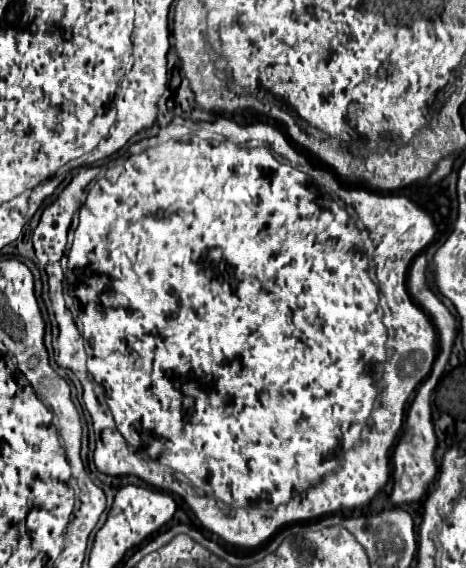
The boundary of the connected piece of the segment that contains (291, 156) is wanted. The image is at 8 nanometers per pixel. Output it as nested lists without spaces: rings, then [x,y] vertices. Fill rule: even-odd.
[[[176,116],[176,117],[174,117],[174,118],[173,118],[173,120],[172,120],[172,121],[171,121],[171,122],[170,122],[170,123],[169,123],[169,124],[168,124],[168,125],[167,125],[167,128],[163,128],[163,129],[162,129],[162,130],[161,130],[161,131],[160,131],[160,132],[159,132],[159,134],[158,134],[158,135],[157,135],[157,136],[153,136],[153,137],[150,137],[150,139],[147,139],[147,138],[146,138],[146,139],[144,139],[144,140],[141,140],[141,141],[139,141],[139,142],[137,142],[137,143],[135,143],[135,144],[133,144],[133,145],[132,145],[132,146],[131,146],[131,147],[130,147],[130,148],[129,148],[129,153],[130,153],[130,154],[132,154],[132,156],[121,156],[121,157],[120,157],[120,164],[116,164],[116,166],[112,166],[112,168],[108,168],[108,170],[106,170],[106,172],[104,172],[104,176],[102,176],[102,178],[98,178],[98,180],[96,180],[96,184],[94,184],[94,186],[92,186],[92,188],[90,188],[90,192],[88,192],[88,196],[87,196],[87,186],[88,186],[88,185],[89,185],[89,183],[90,183],[90,182],[91,182],[91,181],[93,181],[93,180],[94,180],[94,179],[95,179],[95,178],[96,178],[96,176],[97,176],[97,174],[98,174],[98,173],[99,173],[99,168],[97,168],[97,167],[91,167],[91,168],[85,168],[85,169],[81,169],[81,170],[80,170],[80,171],[79,171],[79,173],[76,173],[76,174],[75,174],[75,175],[74,175],[74,176],[73,176],[73,178],[72,178],[72,180],[71,180],[71,182],[70,182],[70,183],[69,183],[69,184],[68,184],[68,185],[67,185],[67,187],[66,187],[66,188],[65,188],[65,189],[64,189],[64,190],[63,190],[63,191],[62,191],[62,193],[61,193],[61,194],[60,194],[60,195],[59,195],[59,197],[58,197],[58,198],[57,198],[57,200],[56,200],[56,201],[55,201],[55,202],[54,202],[54,203],[52,203],[52,204],[51,204],[51,205],[50,205],[50,206],[49,206],[49,207],[47,207],[47,208],[46,208],[46,209],[45,209],[45,210],[44,210],[44,212],[43,212],[43,214],[42,214],[42,217],[41,217],[41,219],[40,219],[40,224],[38,224],[38,226],[37,226],[37,227],[36,227],[36,228],[35,228],[35,230],[34,230],[34,231],[33,231],[33,236],[32,236],[32,243],[33,243],[33,247],[34,247],[34,251],[35,251],[35,256],[36,256],[36,258],[38,258],[38,262],[40,262],[40,266],[44,266],[44,270],[46,270],[46,274],[48,274],[48,284],[50,284],[50,300],[52,300],[52,306],[54,306],[54,316],[56,316],[56,322],[58,322],[58,330],[60,330],[60,336],[58,336],[58,350],[60,350],[60,360],[58,360],[58,364],[60,364],[60,366],[64,366],[64,368],[70,368],[70,370],[72,370],[72,372],[74,372],[74,374],[76,374],[76,376],[78,376],[78,380],[80,380],[80,382],[82,382],[82,388],[84,388],[84,404],[86,404],[86,408],[88,408],[88,412],[90,412],[90,418],[92,418],[92,422],[94,422],[94,432],[96,432],[96,450],[94,450],[94,464],[96,464],[96,468],[98,468],[98,470],[100,470],[100,472],[102,472],[102,474],[108,474],[108,476],[124,476],[124,474],[132,474],[132,476],[138,476],[138,478],[142,478],[142,480],[144,480],[144,482],[148,482],[148,484],[150,484],[150,486],[154,486],[154,488],[158,488],[158,490],[164,490],[164,492],[170,492],[170,494],[178,494],[178,496],[180,496],[180,498],[184,498],[184,502],[186,502],[186,504],[188,504],[188,506],[190,506],[190,508],[192,508],[192,510],[194,510],[194,514],[196,514],[196,516],[198,516],[198,520],[200,520],[200,522],[202,522],[202,526],[204,526],[204,528],[208,528],[208,530],[210,530],[210,532],[214,532],[214,534],[218,534],[218,536],[220,536],[220,538],[222,538],[222,540],[226,540],[226,542],[230,542],[230,544],[232,544],[232,546],[240,546],[240,548],[258,548],[258,546],[260,546],[260,544],[264,544],[264,542],[266,542],[266,540],[268,540],[268,538],[270,538],[270,536],[272,536],[272,534],[274,534],[274,532],[276,532],[276,528],[280,528],[280,526],[284,526],[284,524],[290,524],[290,522],[302,522],[302,520],[318,520],[318,518],[322,518],[322,516],[328,516],[328,514],[346,514],[346,512],[358,512],[358,510],[362,510],[362,508],[366,508],[366,506],[368,506],[368,504],[370,504],[370,502],[372,502],[372,498],[374,498],[374,496],[376,496],[376,494],[378,494],[378,492],[380,492],[380,490],[382,490],[382,488],[384,488],[384,486],[386,486],[386,484],[388,484],[388,482],[390,482],[390,478],[392,478],[392,468],[390,468],[390,454],[392,454],[392,446],[394,446],[394,442],[396,442],[396,436],[398,436],[398,432],[400,432],[400,428],[402,428],[402,422],[404,422],[404,414],[406,414],[406,406],[408,406],[408,400],[410,400],[410,396],[412,396],[412,394],[414,394],[414,390],[416,390],[416,388],[418,388],[418,386],[420,386],[420,382],[422,382],[422,380],[424,380],[424,378],[426,378],[426,376],[428,376],[428,374],[430,374],[430,370],[432,370],[432,364],[434,364],[434,360],[436,360],[436,354],[438,354],[438,336],[436,336],[436,328],[434,328],[434,324],[432,324],[432,320],[430,320],[430,316],[428,316],[428,314],[426,314],[426,312],[424,312],[424,310],[422,310],[422,308],[420,308],[420,306],[418,306],[418,304],[414,304],[414,300],[412,300],[412,296],[410,296],[410,292],[408,292],[408,286],[406,286],[406,274],[408,274],[408,268],[410,268],[410,264],[412,264],[412,260],[414,260],[414,258],[416,258],[416,256],[418,256],[418,252],[422,252],[422,250],[424,250],[424,248],[426,248],[426,246],[428,246],[428,244],[430,244],[430,242],[432,242],[432,240],[434,240],[434,236],[436,236],[436,224],[434,224],[434,218],[432,218],[432,216],[430,216],[430,214],[428,214],[428,212],[426,212],[426,210],[424,210],[424,208],[420,208],[420,206],[418,206],[418,204],[416,204],[416,202],[412,202],[412,200],[408,200],[408,198],[407,198],[407,197],[406,197],[406,196],[404,196],[404,195],[401,195],[401,194],[392,194],[392,196],[386,196],[386,194],[380,194],[380,192],[374,192],[374,190],[370,190],[370,188],[364,188],[364,186],[344,186],[344,184],[342,184],[342,182],[340,182],[340,180],[338,180],[338,178],[336,178],[336,176],[334,176],[334,174],[332,174],[332,172],[330,172],[330,170],[326,170],[326,168],[322,168],[322,166],[318,166],[318,164],[316,164],[316,162],[312,162],[312,160],[308,160],[308,158],[306,158],[306,156],[304,156],[304,154],[302,154],[302,152],[300,152],[300,150],[296,150],[296,148],[294,148],[294,144],[292,144],[292,142],[290,142],[290,138],[288,138],[288,136],[286,136],[286,134],[285,134],[285,132],[284,132],[284,131],[283,131],[283,130],[282,130],[282,129],[281,129],[281,128],[280,128],[280,127],[278,127],[278,128],[277,128],[277,127],[276,127],[276,126],[274,126],[274,125],[271,125],[271,124],[268,124],[268,123],[265,123],[265,122],[261,122],[261,121],[259,121],[259,120],[257,120],[257,119],[256,119],[256,120],[254,120],[254,121],[253,121],[253,123],[252,123],[252,122],[250,122],[250,124],[240,124],[240,122],[236,122],[236,120],[230,120],[230,118],[226,118],[226,116],[218,116],[218,118],[216,118],[216,120],[214,120],[214,122],[193,122],[193,121],[192,121],[192,120],[188,120],[188,118],[181,118],[181,117],[178,117],[178,116]],[[200,135],[211,135],[211,136],[212,136],[212,137],[211,137],[211,138],[210,138],[210,139],[209,139],[209,140],[206,140],[206,138],[200,138]],[[330,192],[334,192],[334,194],[336,194],[336,196],[340,196],[340,200],[344,200],[344,202],[346,202],[346,204],[348,204],[348,206],[354,206],[354,208],[356,208],[356,210],[358,210],[358,212],[360,212],[360,218],[362,218],[362,222],[364,222],[364,226],[366,226],[366,228],[368,228],[368,232],[370,232],[370,238],[372,238],[372,240],[374,240],[374,244],[376,244],[376,254],[374,254],[374,262],[376,262],[376,274],[378,274],[378,286],[376,286],[376,282],[374,282],[374,280],[372,280],[372,278],[370,278],[370,274],[368,274],[368,270],[366,270],[366,264],[364,264],[364,256],[362,256],[362,248],[360,248],[360,228],[358,228],[358,226],[356,226],[356,220],[354,220],[354,218],[352,218],[352,216],[350,216],[350,214],[348,214],[348,210],[346,210],[346,206],[344,206],[344,204],[342,204],[342,202],[340,202],[340,200],[334,200],[334,196],[332,196],[332,194],[330,194]],[[74,222],[78,222],[78,228],[76,228],[76,232],[74,232],[74,242],[72,242],[72,248],[70,248],[70,254],[68,254],[68,276],[66,276],[66,282],[68,282],[68,290],[70,290],[70,292],[68,292],[68,294],[70,294],[70,296],[72,296],[72,298],[74,298],[74,300],[76,300],[76,304],[78,304],[78,318],[80,318],[80,322],[82,322],[82,334],[84,334],[84,346],[82,346],[82,336],[80,336],[80,330],[78,330],[78,328],[76,328],[76,324],[74,324],[74,318],[72,318],[72,314],[70,314],[70,310],[68,310],[68,308],[66,308],[66,302],[64,302],[64,292],[62,292],[62,270],[60,270],[60,256],[62,256],[62,252],[64,252],[64,246],[66,246],[66,236],[68,236],[68,226],[69,226],[69,228],[70,228],[70,226],[71,226],[71,224],[74,224]],[[386,342],[388,342],[388,364],[390,364],[390,366],[392,366],[392,374],[384,374],[384,378],[382,378],[382,382],[384,382],[384,386],[382,386],[382,392],[380,392],[380,390],[378,390],[378,382],[376,382],[376,380],[374,380],[374,378],[372,378],[372,370],[374,370],[374,366],[376,366],[376,364],[382,364],[382,362],[386,362]]]

